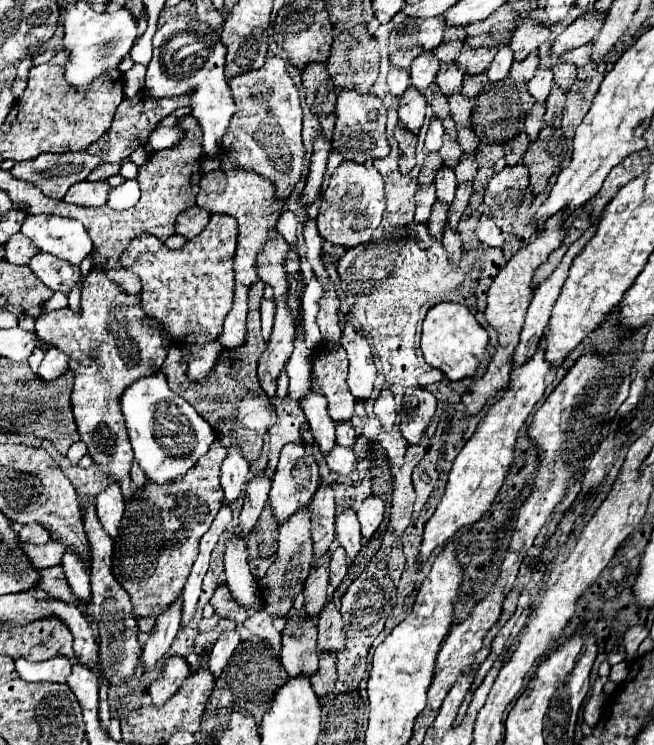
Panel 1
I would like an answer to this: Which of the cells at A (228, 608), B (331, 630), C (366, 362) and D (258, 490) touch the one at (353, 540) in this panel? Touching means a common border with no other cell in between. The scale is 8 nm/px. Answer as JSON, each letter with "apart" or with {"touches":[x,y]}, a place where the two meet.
{"A":"apart","B":"apart","C":"apart","D":"apart"}

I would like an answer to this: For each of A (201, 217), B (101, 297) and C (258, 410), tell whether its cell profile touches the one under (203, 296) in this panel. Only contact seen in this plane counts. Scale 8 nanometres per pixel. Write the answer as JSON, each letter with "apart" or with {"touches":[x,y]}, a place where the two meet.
{"A":{"touches":[202,229]},"B":{"touches":[153,319]},"C":{"touches":[180,354]}}

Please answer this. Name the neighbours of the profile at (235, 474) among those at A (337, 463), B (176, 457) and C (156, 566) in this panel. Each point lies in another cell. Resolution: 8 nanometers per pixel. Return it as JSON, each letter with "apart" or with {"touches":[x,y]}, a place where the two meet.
{"A":"apart","B":"apart","C":{"touches":[220,473]}}

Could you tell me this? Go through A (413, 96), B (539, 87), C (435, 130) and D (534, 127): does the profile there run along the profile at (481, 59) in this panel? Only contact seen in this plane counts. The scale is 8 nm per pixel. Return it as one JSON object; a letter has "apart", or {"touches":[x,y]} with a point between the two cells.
{"A":"apart","B":"apart","C":"apart","D":"apart"}

